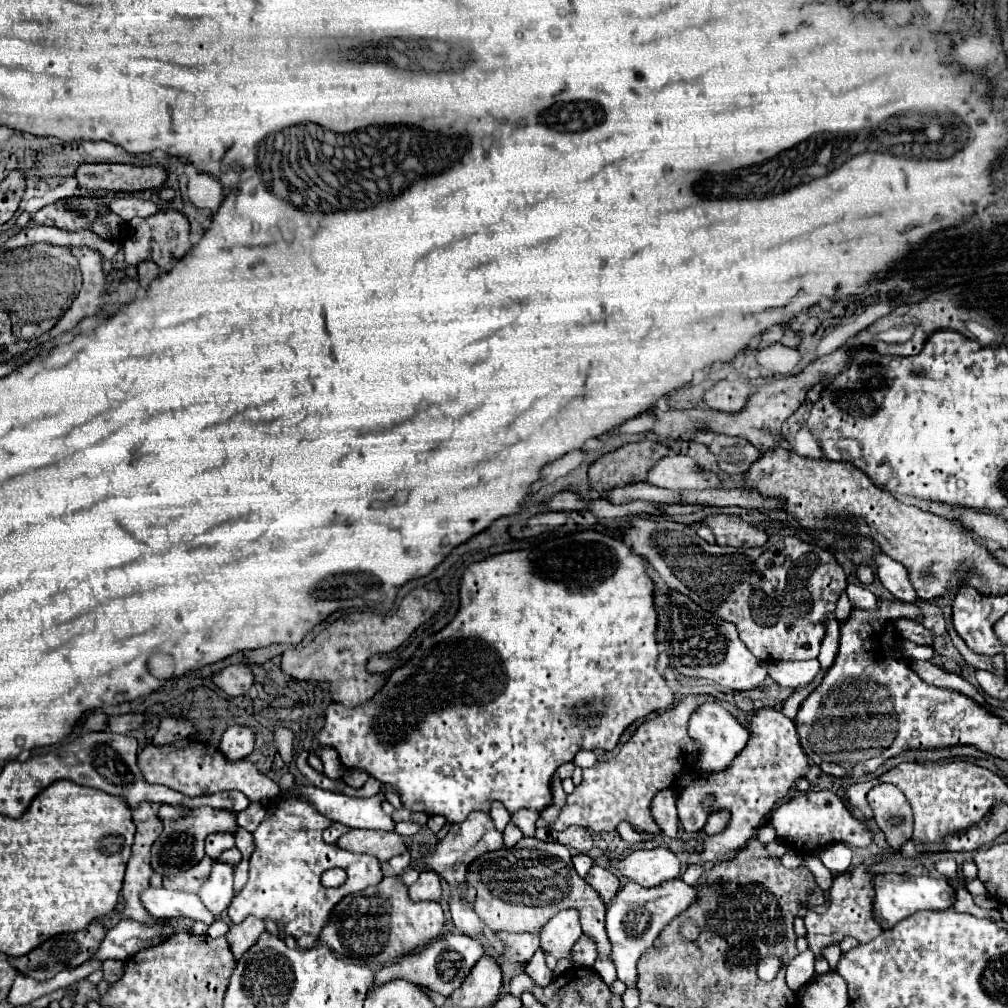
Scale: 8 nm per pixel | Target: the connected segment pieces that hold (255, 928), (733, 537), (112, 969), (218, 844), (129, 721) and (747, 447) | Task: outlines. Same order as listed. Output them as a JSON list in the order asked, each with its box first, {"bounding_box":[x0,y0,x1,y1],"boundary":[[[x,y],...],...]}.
[{"bounding_box":[226,918,264,960],"boundary":[[[246,918],[242,924],[238,926],[230,926],[228,934],[226,934],[226,940],[230,944],[230,950],[234,954],[236,960],[240,960],[240,956],[250,950],[258,938],[264,934],[264,921],[258,920],[258,918]]]},{"bounding_box":[700,514,768,546],"boundary":[[[714,514],[700,524],[710,526],[716,536],[716,542],[722,546],[762,546],[768,540],[768,534],[764,530],[732,514]]]},{"bounding_box":[103,960,124,984],"boundary":[[[106,960],[103,962],[103,980],[112,984],[118,981],[124,972],[124,962],[120,960]]]},{"bounding_box":[206,832,234,860],"boundary":[[[220,832],[220,834],[210,834],[206,838],[206,854],[212,860],[218,860],[218,856],[234,846],[234,834],[230,832]]]},{"bounding_box":[108,714,144,732],"boundary":[[[122,714],[122,716],[108,716],[108,730],[112,732],[130,732],[134,728],[138,728],[144,722],[142,714]]]},{"bounding_box":[708,434,758,474],"boundary":[[[716,434],[708,450],[716,456],[716,462],[720,470],[724,472],[734,472],[734,474],[744,474],[748,466],[758,460],[758,448],[754,448],[748,440],[726,436],[726,434]]]}]

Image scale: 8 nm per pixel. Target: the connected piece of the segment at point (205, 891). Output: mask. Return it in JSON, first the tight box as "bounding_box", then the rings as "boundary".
{"bounding_box":[198,862,234,914],"boundary":[[[214,862],[208,882],[198,892],[198,896],[202,898],[202,902],[214,914],[220,914],[222,910],[226,910],[230,906],[232,898],[234,898],[232,872],[234,872],[234,866],[222,864],[222,862]]]}

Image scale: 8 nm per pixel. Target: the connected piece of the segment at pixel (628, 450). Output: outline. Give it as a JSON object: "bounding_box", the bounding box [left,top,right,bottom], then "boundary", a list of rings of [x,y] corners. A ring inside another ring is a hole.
{"bounding_box":[588,440,670,492],"boundary":[[[640,440],[636,444],[624,444],[614,452],[600,456],[588,470],[592,490],[604,492],[614,486],[626,486],[644,482],[646,472],[662,458],[670,454],[670,448],[656,450],[656,442]]]}

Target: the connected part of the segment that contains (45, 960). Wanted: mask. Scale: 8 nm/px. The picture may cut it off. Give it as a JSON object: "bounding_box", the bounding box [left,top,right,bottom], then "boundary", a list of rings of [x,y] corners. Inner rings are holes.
{"bounding_box":[8,922,104,980],"boundary":[[[92,922],[88,924],[84,930],[78,932],[68,932],[68,934],[60,934],[54,936],[50,940],[46,940],[44,944],[40,944],[38,948],[34,948],[32,952],[28,952],[26,956],[18,956],[18,958],[8,958],[8,962],[22,974],[32,976],[34,980],[48,980],[54,974],[58,974],[64,968],[76,968],[80,964],[84,964],[86,960],[90,960],[90,956],[96,952],[96,948],[100,946],[98,942],[102,942],[104,938],[104,926],[100,922]]]}

